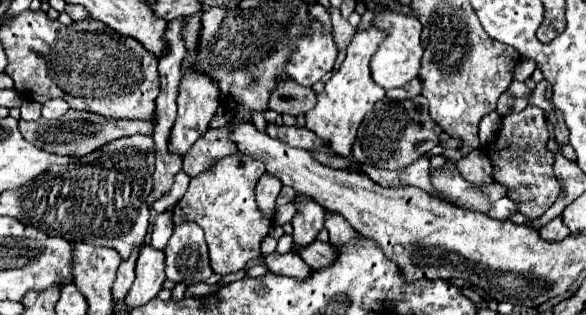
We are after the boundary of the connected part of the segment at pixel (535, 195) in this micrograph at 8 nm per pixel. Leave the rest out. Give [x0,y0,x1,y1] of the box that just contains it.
[485,105,559,223]

